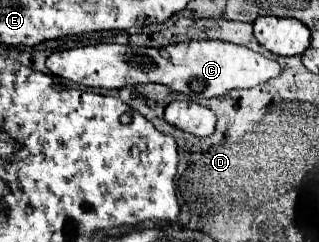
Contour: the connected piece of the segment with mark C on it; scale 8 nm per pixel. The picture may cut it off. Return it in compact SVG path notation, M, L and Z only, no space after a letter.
M189 40L163 48L95 44L55 52L47 58L47 68L55 76L91 88L123 88L157 82L191 98L213 98L237 88L255 88L281 76L283 72L279 62L275 62L273 58L265 58L263 54L253 52L245 46L237 46L223 40Z

